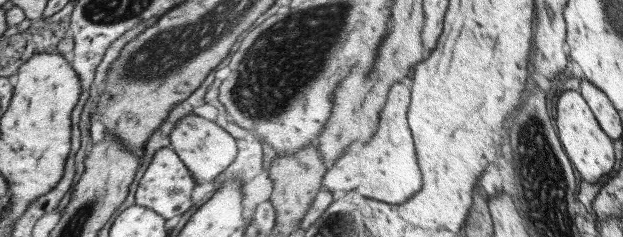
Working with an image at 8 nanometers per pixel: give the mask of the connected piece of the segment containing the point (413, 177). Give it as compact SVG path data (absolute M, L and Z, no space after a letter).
M409 81L396 83L391 87L387 104L381 109L380 127L373 138L367 143L351 143L332 167L326 169L322 178L322 190L329 191L336 196L353 197L357 201L372 199L387 204L404 204L419 193L424 185L424 176L418 161L418 152L415 150L414 134L409 122L412 92Z

